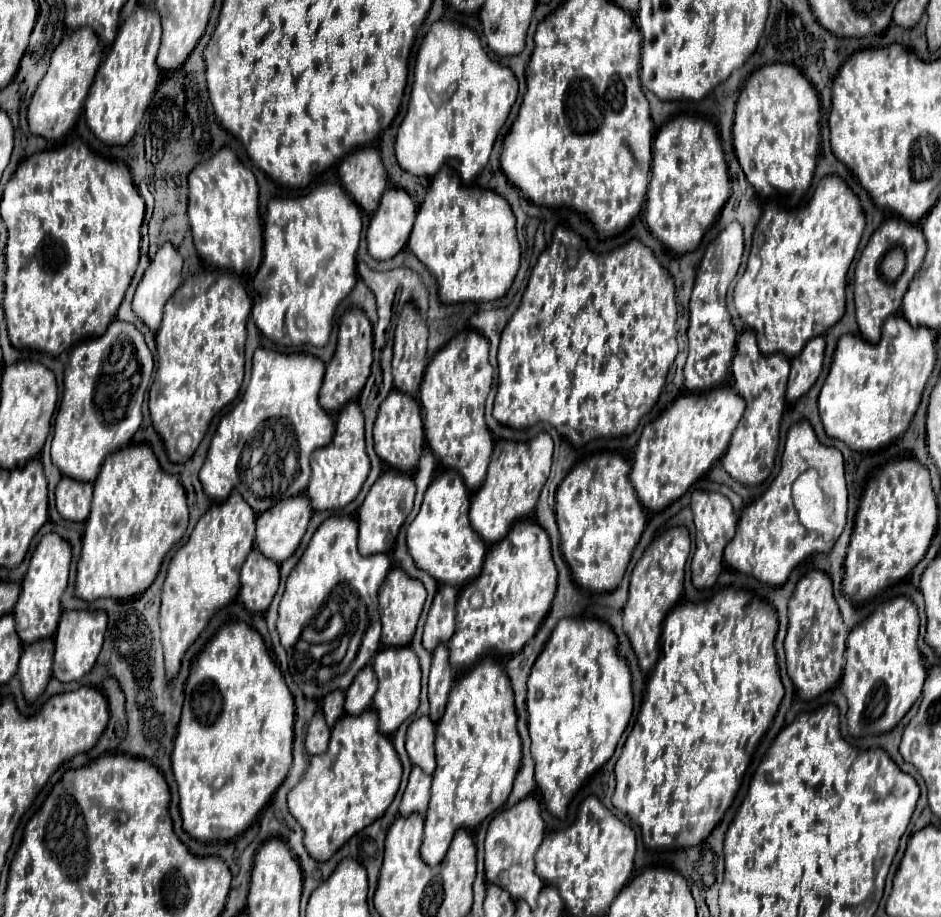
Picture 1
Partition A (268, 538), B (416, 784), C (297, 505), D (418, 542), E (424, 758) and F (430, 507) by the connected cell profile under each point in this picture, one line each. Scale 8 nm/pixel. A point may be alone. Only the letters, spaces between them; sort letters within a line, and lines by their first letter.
A C
B
D F
E

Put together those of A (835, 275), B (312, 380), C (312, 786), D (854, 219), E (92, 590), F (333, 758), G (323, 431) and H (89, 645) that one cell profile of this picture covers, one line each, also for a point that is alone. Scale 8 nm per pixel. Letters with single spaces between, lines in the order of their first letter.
A D
B G
C F
E
H

